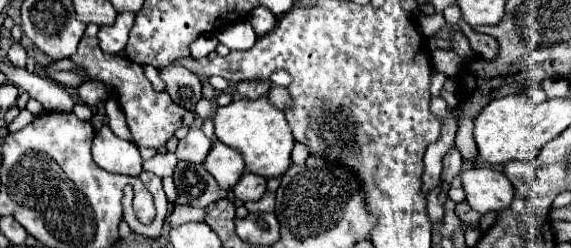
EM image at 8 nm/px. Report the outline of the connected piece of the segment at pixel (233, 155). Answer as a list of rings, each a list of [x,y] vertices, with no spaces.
[[[216,141],[204,161],[204,167],[214,175],[222,189],[232,191],[244,173],[244,159],[238,151]]]

